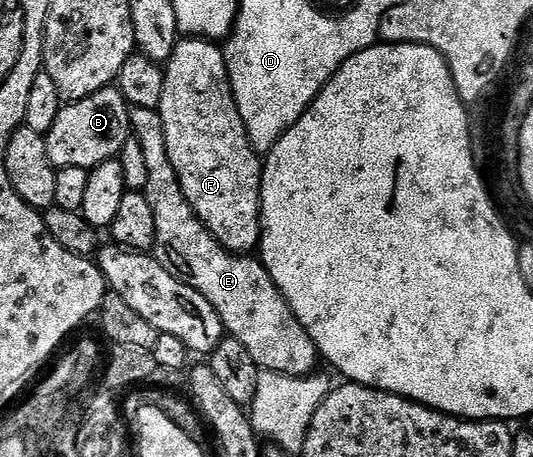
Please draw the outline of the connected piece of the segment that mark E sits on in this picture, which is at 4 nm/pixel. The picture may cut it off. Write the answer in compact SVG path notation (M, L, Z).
M129 107L128 113L132 123L132 136L142 146L142 155L146 157L148 177L142 191L150 202L150 210L154 210L154 226L156 227L154 255L158 263L166 266L166 270L170 270L170 274L175 280L186 282L186 286L198 290L198 294L202 294L202 298L206 298L206 302L210 302L210 306L214 306L214 314L218 314L225 333L238 338L238 342L242 342L242 346L246 346L250 358L254 358L254 362L260 369L287 376L313 375L317 371L316 360L318 361L314 342L310 338L310 334L306 334L302 322L298 322L298 318L290 310L286 298L276 289L276 284L270 278L264 265L251 255L226 251L212 237L210 230L206 230L206 226L198 218L198 214L192 209L190 202L186 202L186 198L182 194L182 186L174 174L174 166L170 166L170 154L166 154L166 134L159 111Z

